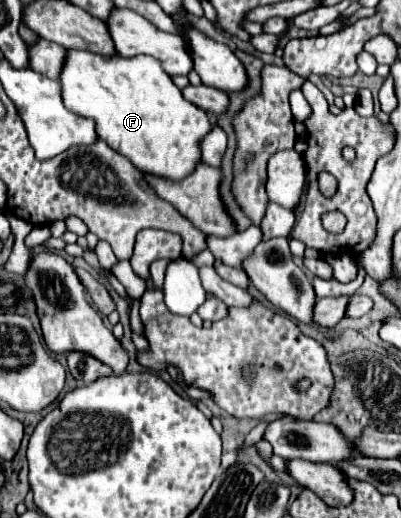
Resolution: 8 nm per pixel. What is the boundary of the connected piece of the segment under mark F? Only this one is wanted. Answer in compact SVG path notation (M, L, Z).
M68 51L60 83L66 107L76 115L94 119L98 137L106 141L114 151L128 157L144 173L158 175L162 179L184 179L184 175L190 175L190 171L202 163L200 143L204 135L210 133L212 123L204 111L182 97L180 89L162 69L162 63L158 63L158 59L150 59L148 55L124 59L120 55L104 57L88 51Z

